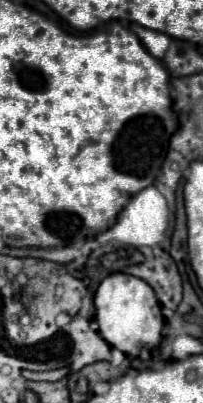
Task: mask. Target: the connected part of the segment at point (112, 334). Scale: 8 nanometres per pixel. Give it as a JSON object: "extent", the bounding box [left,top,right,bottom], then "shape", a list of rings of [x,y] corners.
{"extent":[94,273,164,357],"shape":[[[112,273],[104,277],[98,285],[94,295],[94,307],[98,331],[112,347],[124,351],[130,357],[138,357],[142,347],[154,349],[160,345],[164,321],[160,313],[160,303],[150,285],[146,285],[146,281],[128,273]]]}

